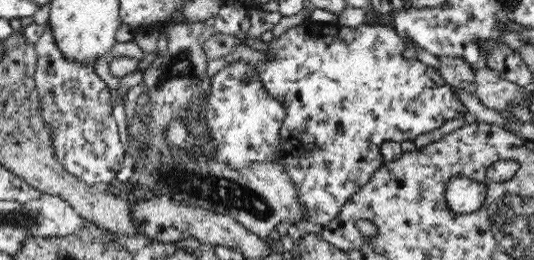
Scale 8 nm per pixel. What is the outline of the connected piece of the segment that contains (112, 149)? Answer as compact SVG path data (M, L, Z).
M49 23L44 26L44 32L36 42L35 50L38 56L38 63L34 74L36 89L40 98L41 111L45 123L53 129L53 147L55 147L56 159L65 167L70 174L73 174L79 181L86 185L106 187L117 180L118 172L123 168L125 150L121 145L119 126L112 114L109 103L109 88L107 84L95 73L91 65L81 65L67 61L59 53L55 46L51 27Z

